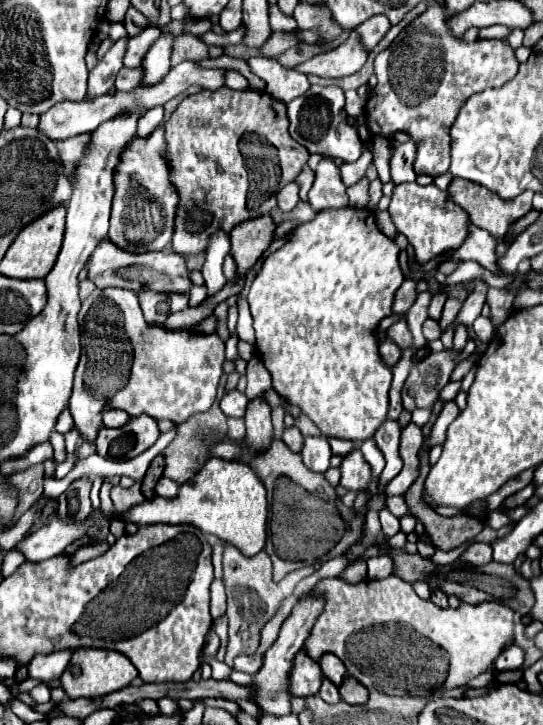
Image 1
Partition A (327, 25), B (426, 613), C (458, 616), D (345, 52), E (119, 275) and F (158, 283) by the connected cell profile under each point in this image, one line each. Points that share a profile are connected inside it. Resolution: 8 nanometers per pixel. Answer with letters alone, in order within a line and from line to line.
A
B C
D
E F

